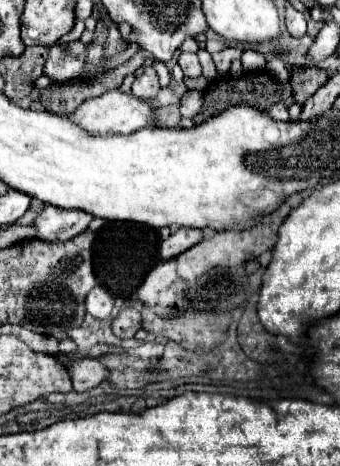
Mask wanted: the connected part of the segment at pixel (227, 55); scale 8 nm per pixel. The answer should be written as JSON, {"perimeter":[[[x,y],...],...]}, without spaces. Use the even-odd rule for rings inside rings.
{"perimeter":[[[238,44],[235,48],[225,48],[225,50],[213,54],[213,62],[215,62],[219,74],[227,74],[231,68],[231,62],[241,57],[244,51],[238,48],[244,47],[242,44]]]}

